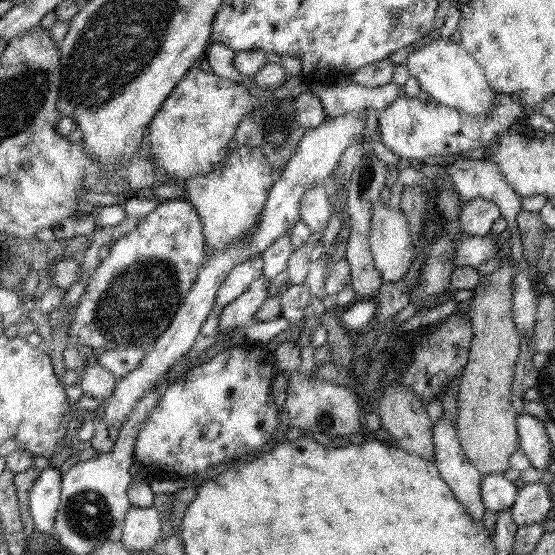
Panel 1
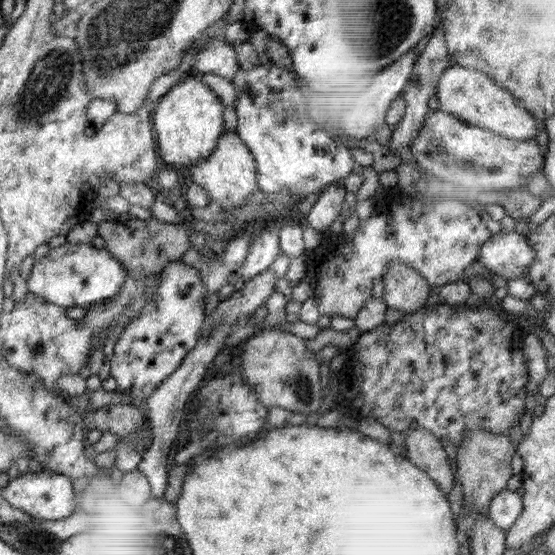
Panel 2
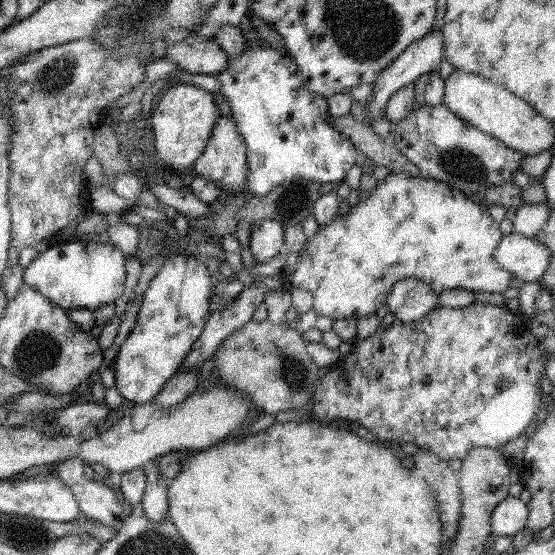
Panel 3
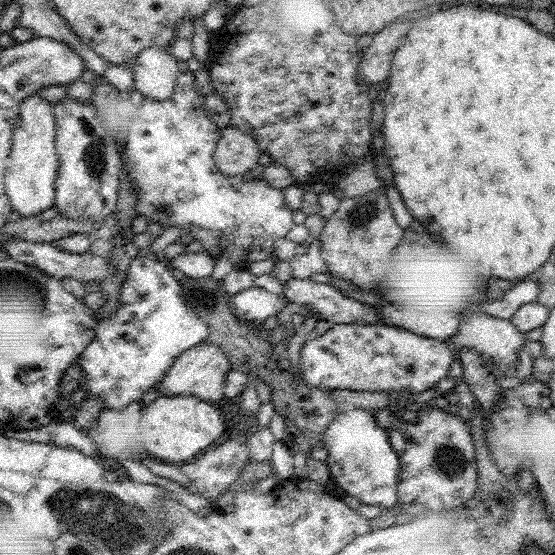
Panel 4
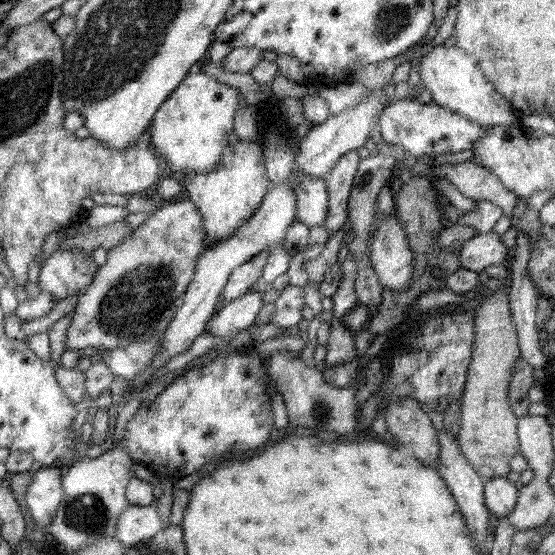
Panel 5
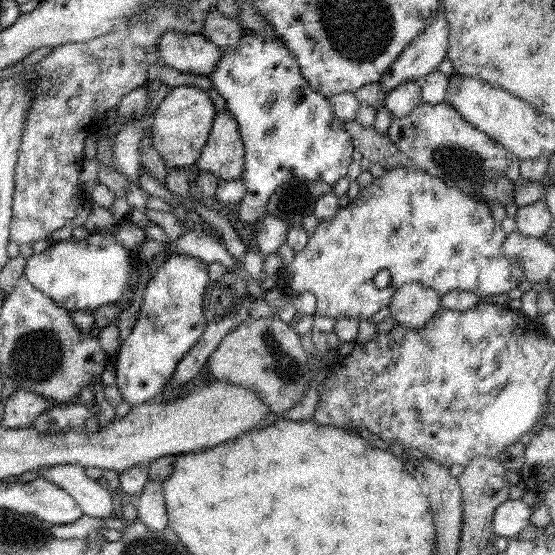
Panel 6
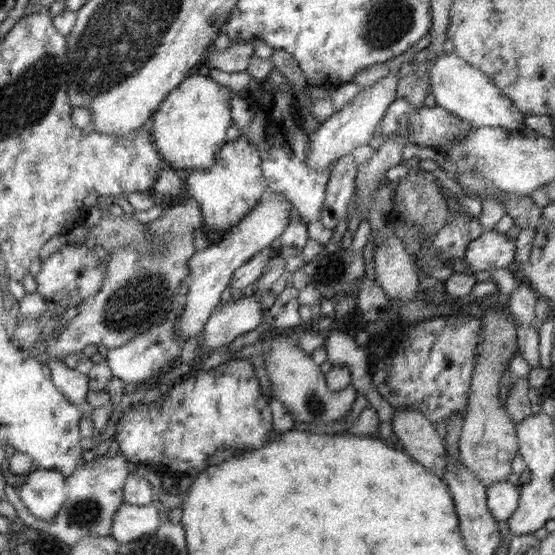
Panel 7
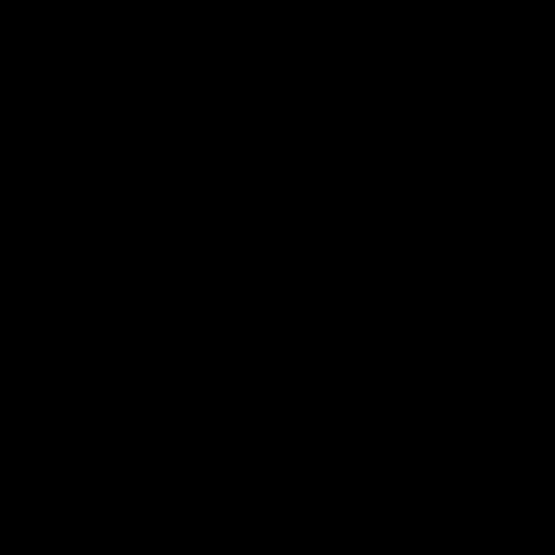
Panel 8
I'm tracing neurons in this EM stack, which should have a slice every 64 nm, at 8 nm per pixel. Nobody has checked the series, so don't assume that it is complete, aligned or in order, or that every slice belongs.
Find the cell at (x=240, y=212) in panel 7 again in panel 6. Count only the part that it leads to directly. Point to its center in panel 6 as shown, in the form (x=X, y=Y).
(x=225, y=157)

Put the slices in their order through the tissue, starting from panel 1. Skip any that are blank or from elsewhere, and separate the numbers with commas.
1, 5, 7, 2, 4, 3, 6

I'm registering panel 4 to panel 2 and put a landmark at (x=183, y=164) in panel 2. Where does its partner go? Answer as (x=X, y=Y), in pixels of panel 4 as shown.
(x=216, y=412)

